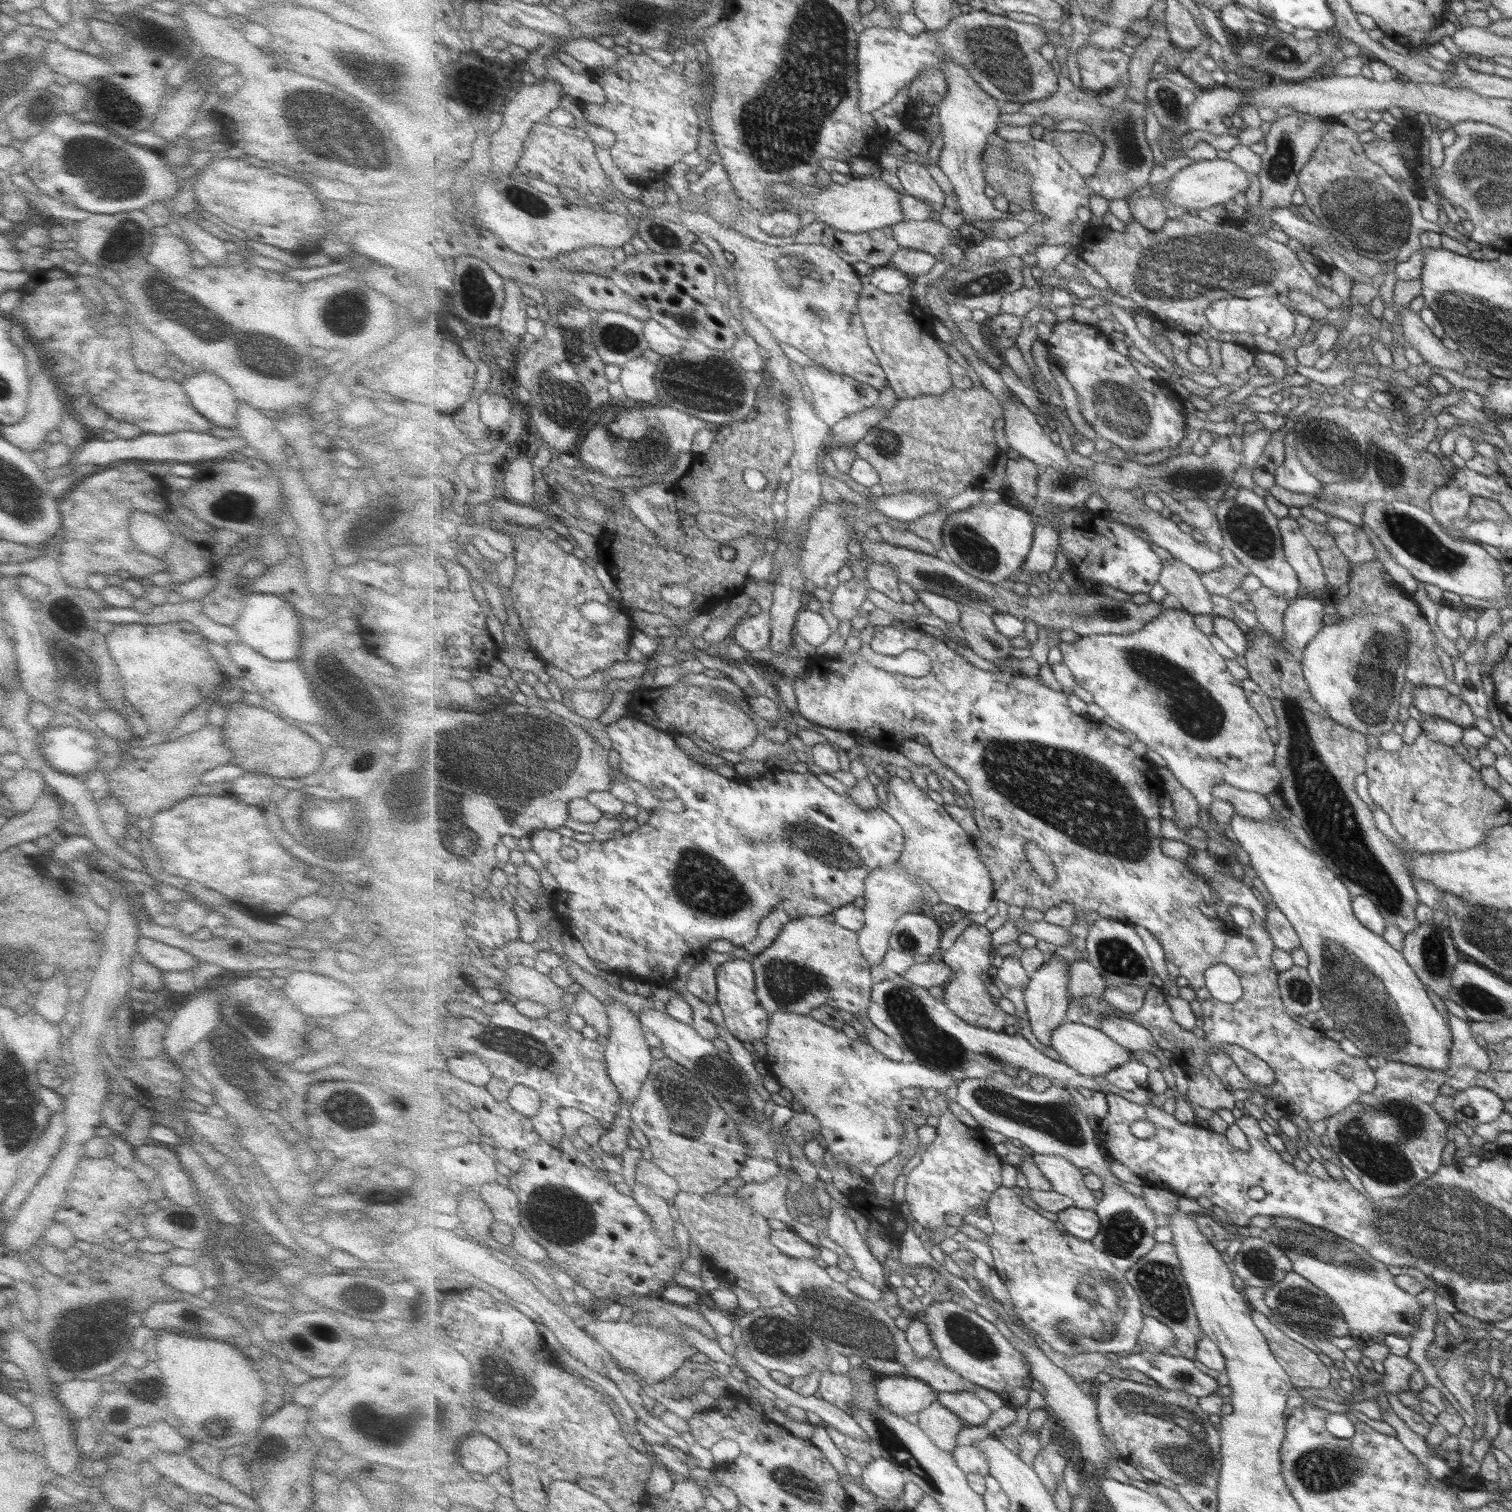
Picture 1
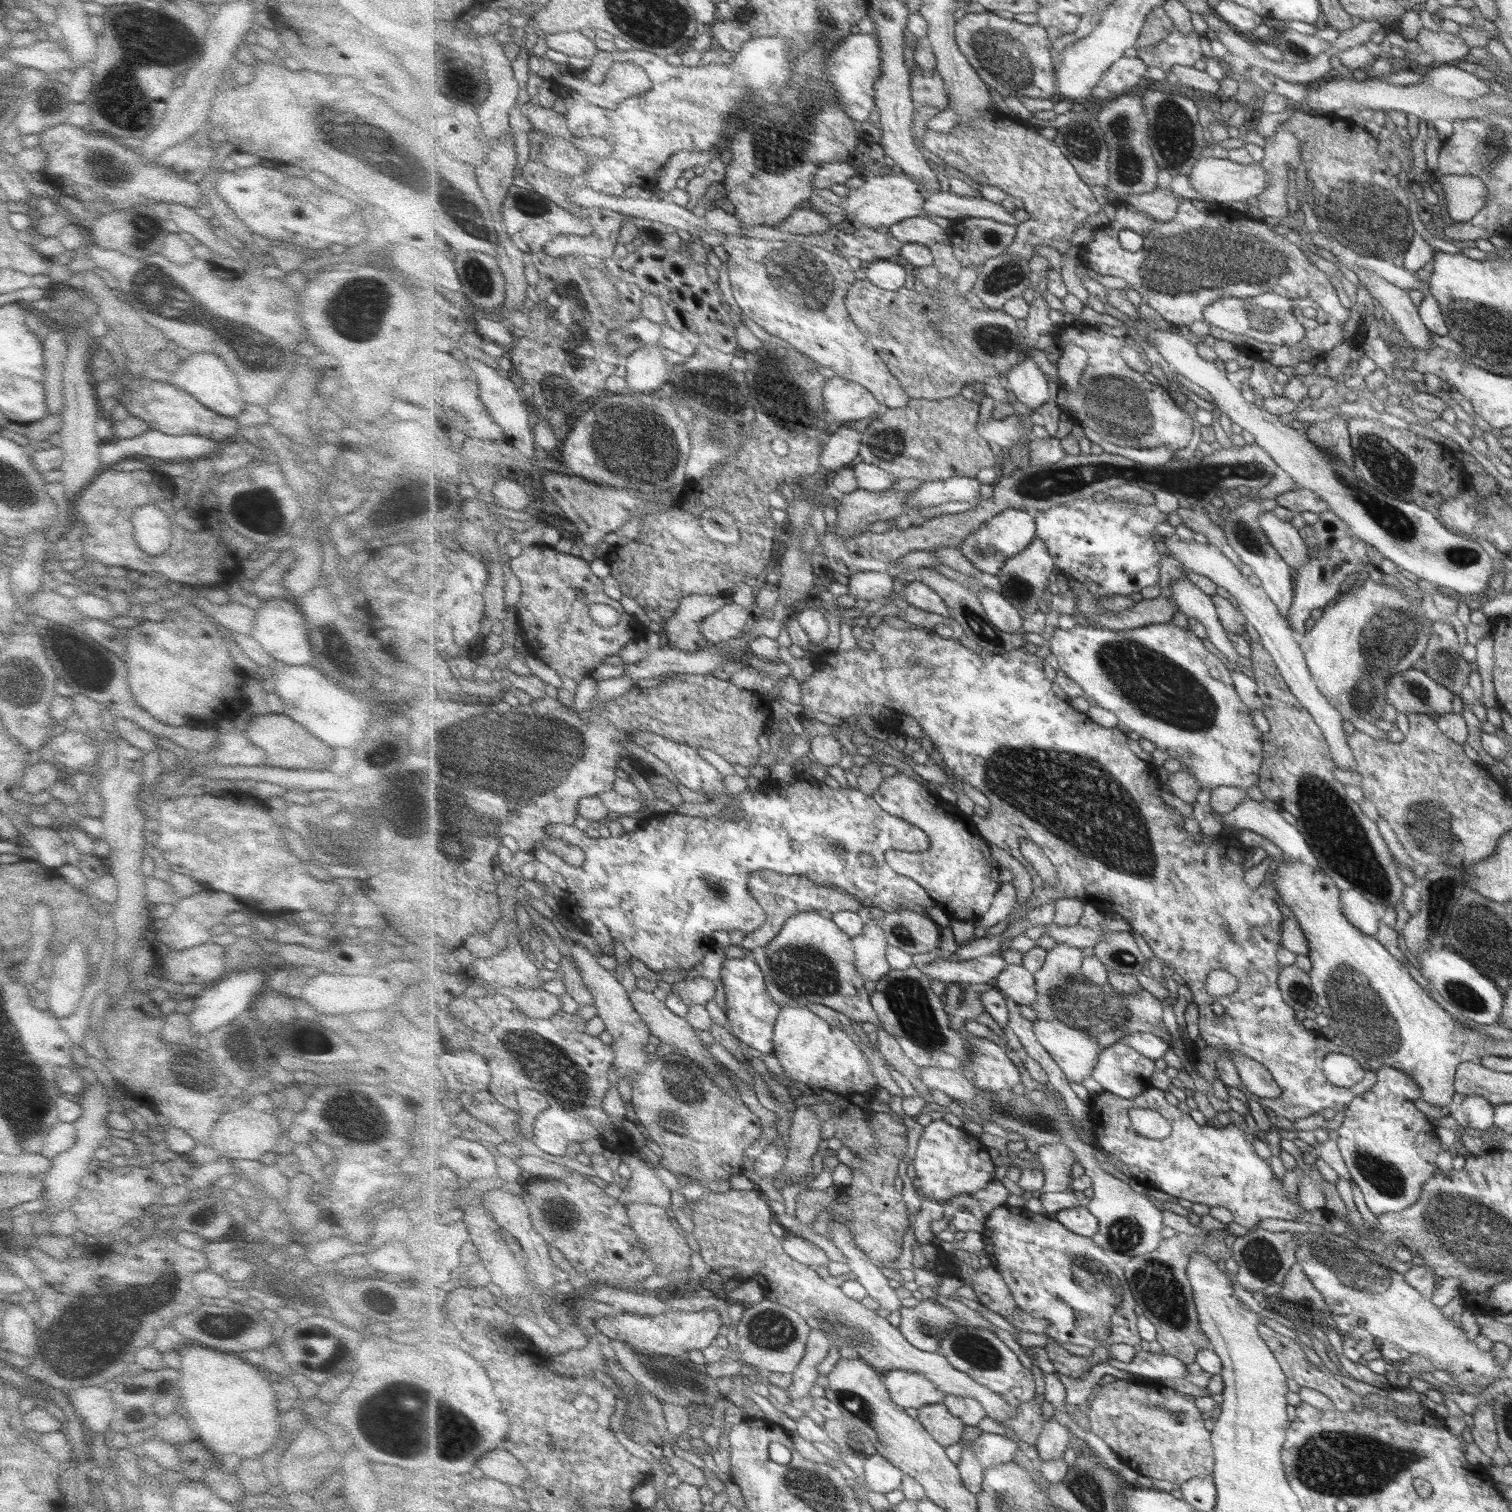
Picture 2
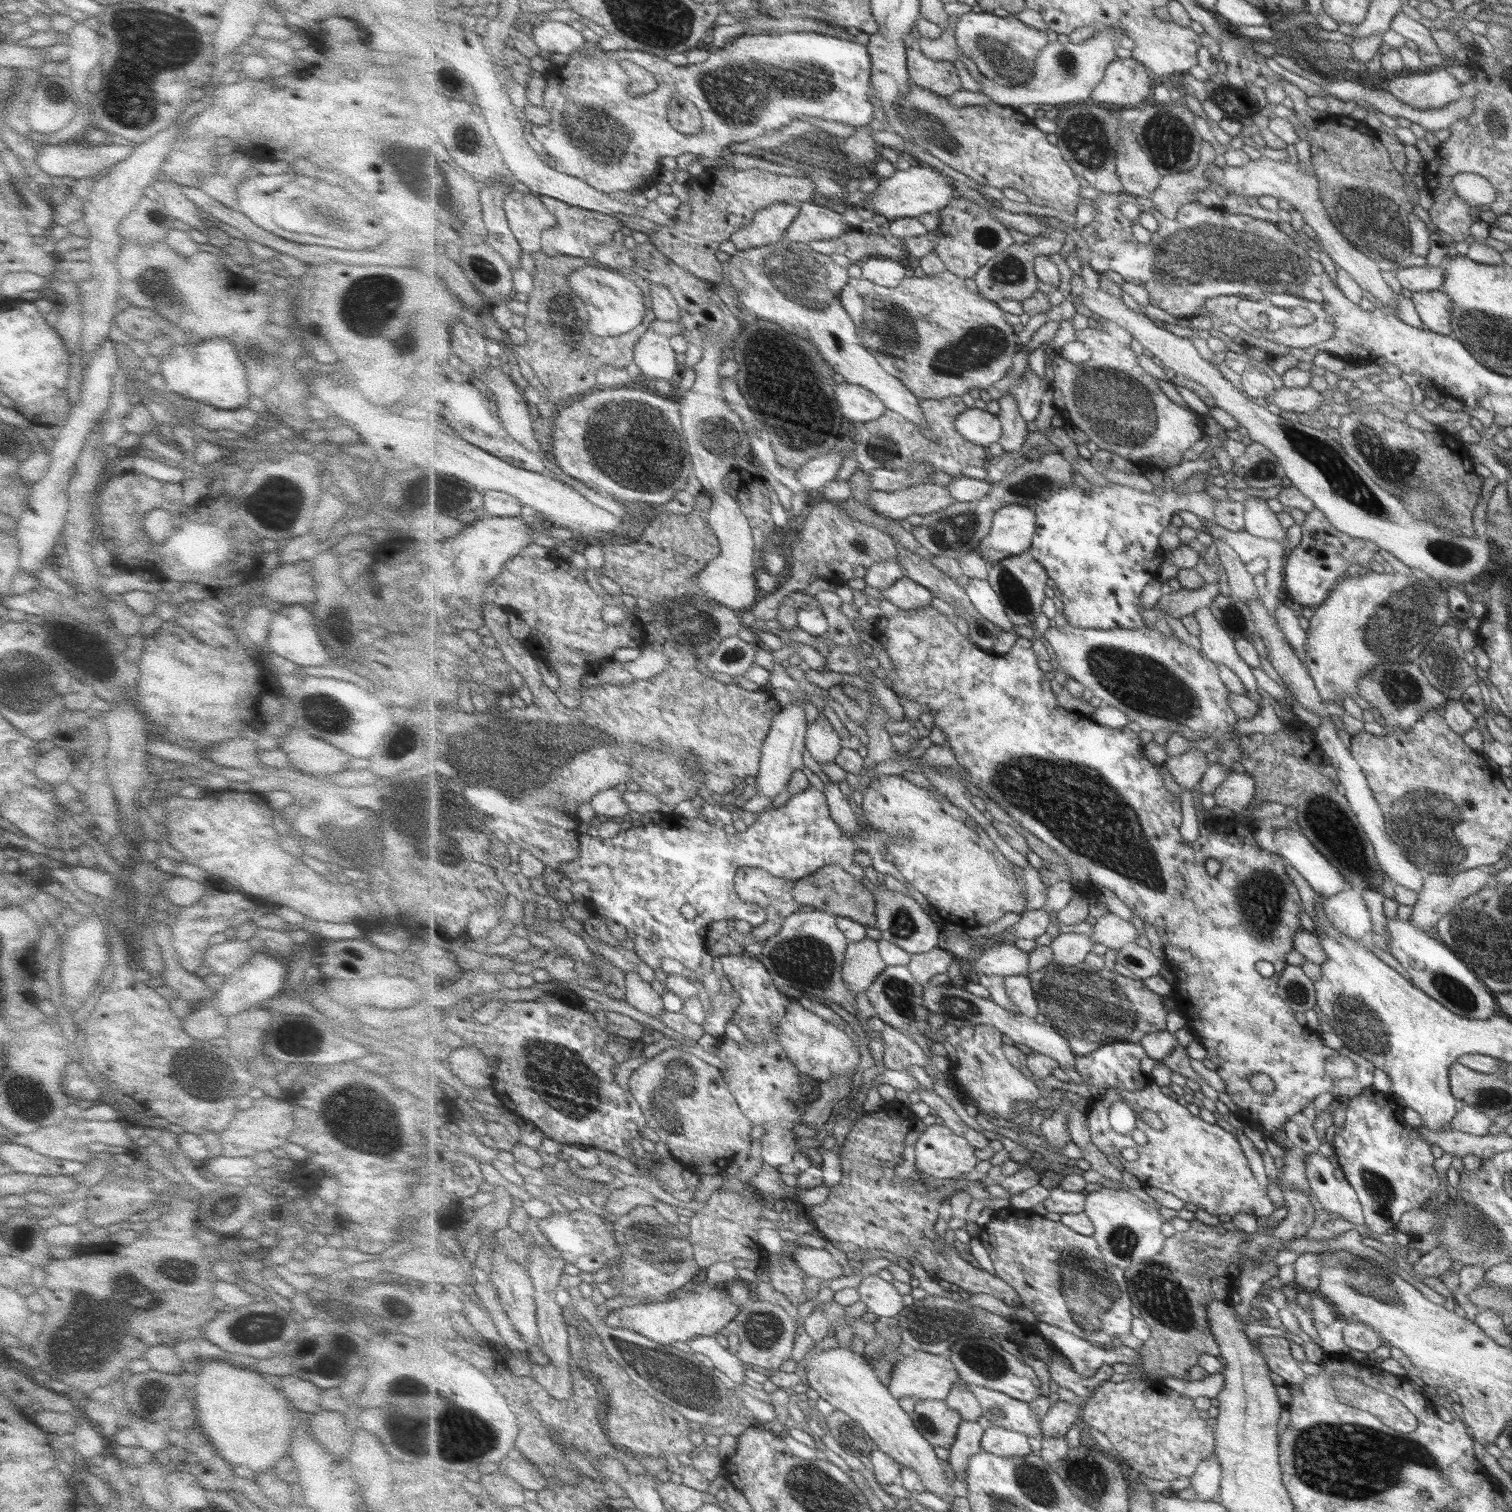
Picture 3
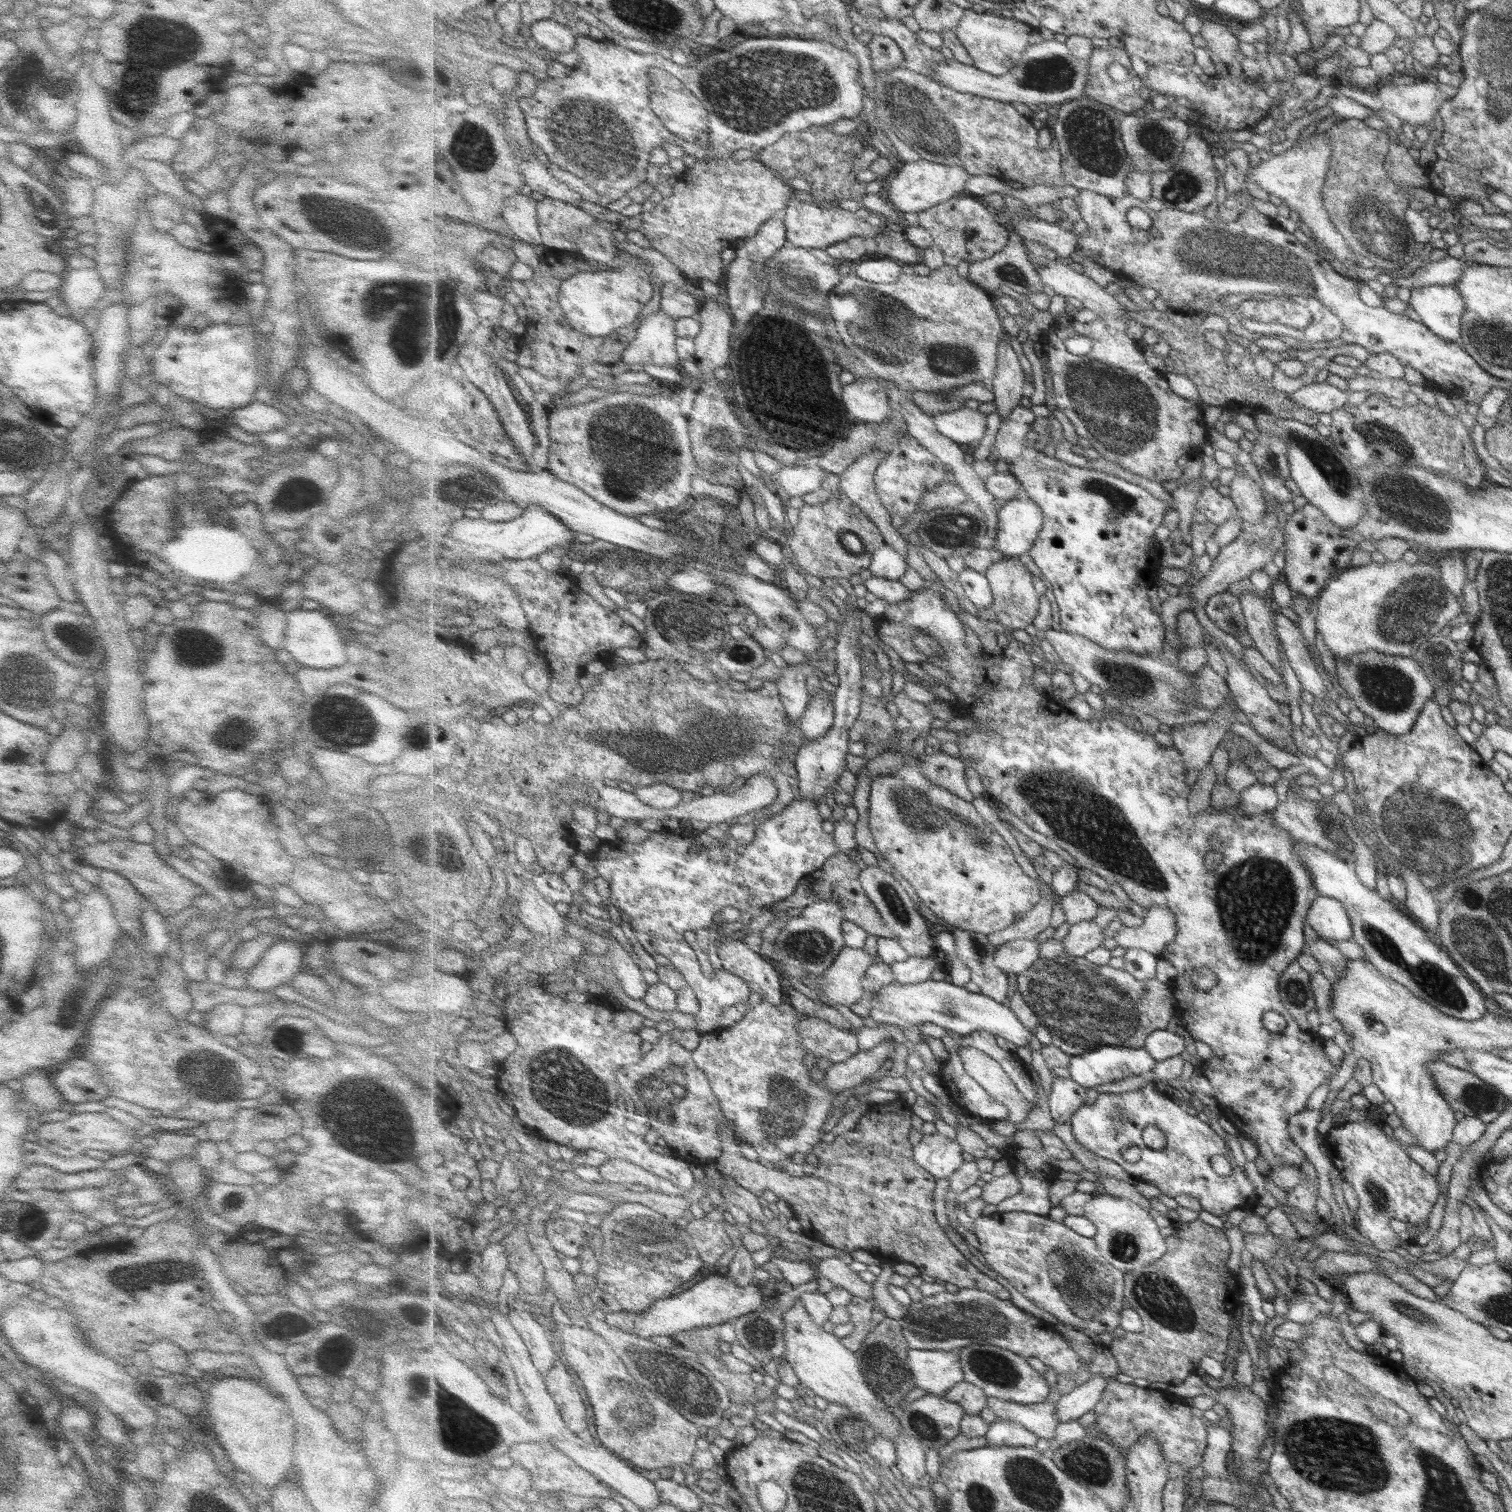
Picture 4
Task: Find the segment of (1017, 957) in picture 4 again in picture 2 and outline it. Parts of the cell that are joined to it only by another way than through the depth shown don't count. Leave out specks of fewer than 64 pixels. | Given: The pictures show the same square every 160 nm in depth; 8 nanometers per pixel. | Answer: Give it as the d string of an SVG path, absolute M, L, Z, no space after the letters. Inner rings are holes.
M1001 954L955 962L939 958L932 963L918 964L929 980L943 982L946 986L959 982L992 985L1007 965Z

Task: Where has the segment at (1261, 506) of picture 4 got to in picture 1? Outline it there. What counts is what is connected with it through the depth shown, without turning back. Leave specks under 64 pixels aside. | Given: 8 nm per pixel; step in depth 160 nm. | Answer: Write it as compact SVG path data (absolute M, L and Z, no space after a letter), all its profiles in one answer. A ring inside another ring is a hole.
M1281 519L1280 529L1286 557L1300 578L1303 594L1327 599L1329 586L1320 556L1301 530L1298 519Z

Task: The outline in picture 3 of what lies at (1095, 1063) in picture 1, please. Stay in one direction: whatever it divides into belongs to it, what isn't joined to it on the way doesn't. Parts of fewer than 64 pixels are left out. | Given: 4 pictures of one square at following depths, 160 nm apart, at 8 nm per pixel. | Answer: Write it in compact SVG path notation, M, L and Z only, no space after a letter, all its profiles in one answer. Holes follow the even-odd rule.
M954 979L941 986L929 984L924 994L924 1002L931 1012L945 1019L945 1023L955 1024L957 1028L965 1028L965 1026L974 1028L979 1025L994 1026L1009 1036L1013 1042L1024 1044L1035 1053L1054 1058L1061 1068L1076 1068L1079 1056L1073 1052L1069 1041L1048 1021L1039 1024L1033 1017L1005 1010L1005 1007L999 1006L992 999L979 998L965 989L964 982Z

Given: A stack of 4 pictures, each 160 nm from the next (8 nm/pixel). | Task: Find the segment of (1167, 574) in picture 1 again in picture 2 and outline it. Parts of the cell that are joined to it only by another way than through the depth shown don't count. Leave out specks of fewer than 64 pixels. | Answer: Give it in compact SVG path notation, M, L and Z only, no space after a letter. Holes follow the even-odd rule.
M1185 573L1172 584L1171 597L1177 603L1178 610L1188 619L1195 619L1205 625L1208 640L1215 649L1225 654L1226 661L1239 671L1241 665L1237 663L1239 653L1229 638L1228 631L1223 626L1218 615L1218 608L1212 596L1203 592Z

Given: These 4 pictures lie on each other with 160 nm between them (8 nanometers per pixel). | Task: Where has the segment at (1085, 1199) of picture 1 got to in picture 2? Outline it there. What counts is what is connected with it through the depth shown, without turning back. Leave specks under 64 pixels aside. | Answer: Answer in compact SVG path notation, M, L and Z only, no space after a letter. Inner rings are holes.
M1055 1143L1038 1147L1038 1161L1045 1174L1042 1194L1055 1192L1073 1192L1073 1164L1076 1157L1065 1143Z

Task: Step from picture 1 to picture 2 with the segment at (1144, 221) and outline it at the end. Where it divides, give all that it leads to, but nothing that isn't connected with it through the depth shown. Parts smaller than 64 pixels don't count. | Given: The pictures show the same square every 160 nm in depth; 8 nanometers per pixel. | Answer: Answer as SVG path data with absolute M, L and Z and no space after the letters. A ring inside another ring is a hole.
M1157 188L1147 194L1130 195L1127 204L1131 204L1137 211L1157 222L1170 222L1178 216L1183 203L1173 198L1172 190L1161 190Z

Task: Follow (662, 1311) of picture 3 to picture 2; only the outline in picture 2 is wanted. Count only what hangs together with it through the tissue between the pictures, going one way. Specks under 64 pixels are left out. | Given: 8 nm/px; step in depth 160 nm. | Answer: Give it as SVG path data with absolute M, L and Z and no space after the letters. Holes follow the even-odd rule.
M670 1309L667 1314L659 1316L641 1316L615 1310L607 1316L598 1315L595 1325L607 1341L620 1340L641 1354L660 1354L684 1360L688 1353L713 1345L723 1322L719 1312L713 1309L702 1309L693 1313Z

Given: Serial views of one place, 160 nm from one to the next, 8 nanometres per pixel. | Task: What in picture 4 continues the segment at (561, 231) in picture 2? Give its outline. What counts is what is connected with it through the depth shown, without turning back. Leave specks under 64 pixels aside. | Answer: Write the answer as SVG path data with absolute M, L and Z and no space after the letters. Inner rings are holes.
M518 193L505 200L501 215L509 229L521 241L533 248L543 245L540 231L540 215L537 214L537 200Z

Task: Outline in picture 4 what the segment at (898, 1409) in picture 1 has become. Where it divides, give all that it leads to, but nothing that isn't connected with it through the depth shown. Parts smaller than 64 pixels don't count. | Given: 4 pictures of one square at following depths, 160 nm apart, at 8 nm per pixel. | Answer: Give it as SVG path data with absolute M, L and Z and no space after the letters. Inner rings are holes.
M913 1349L908 1352L909 1370L912 1371L914 1386L922 1388L927 1394L943 1396L958 1382L964 1380L964 1367L958 1351Z

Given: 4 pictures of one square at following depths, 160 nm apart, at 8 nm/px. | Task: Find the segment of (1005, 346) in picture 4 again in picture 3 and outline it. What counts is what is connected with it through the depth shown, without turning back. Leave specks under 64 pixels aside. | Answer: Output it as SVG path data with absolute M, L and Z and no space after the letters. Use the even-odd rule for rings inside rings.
M1012 385L998 400L998 404L1000 411L997 415L1002 422L1002 437L999 443L1005 451L1017 452L1023 448L1030 432L1027 428L1028 420L1025 420L1020 413L1017 399L1012 392Z

